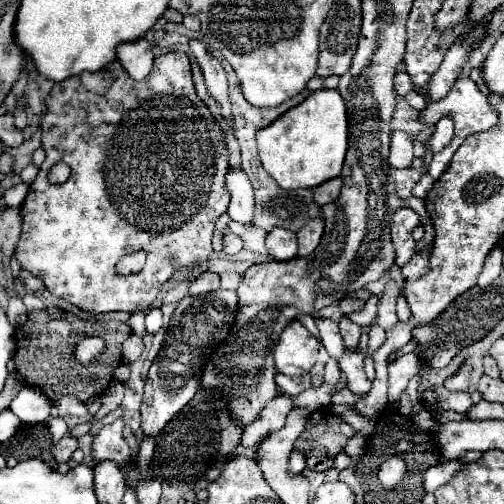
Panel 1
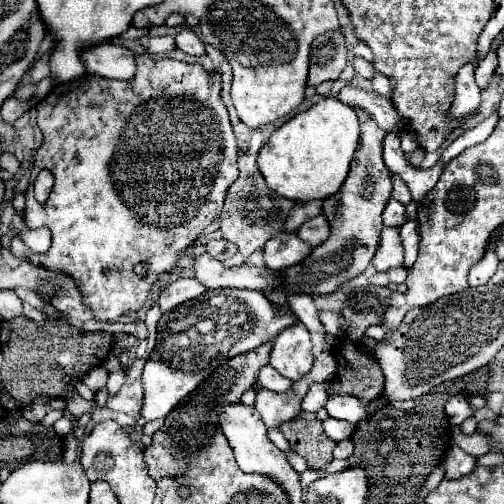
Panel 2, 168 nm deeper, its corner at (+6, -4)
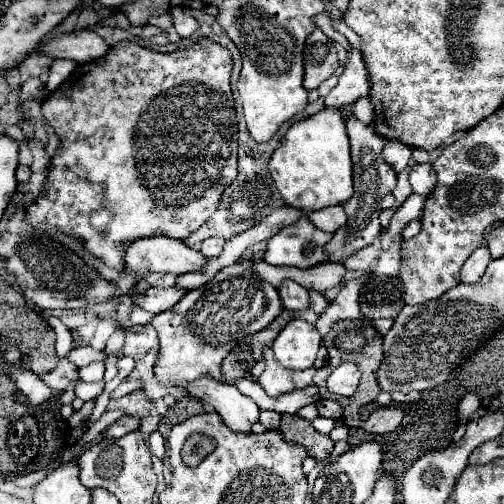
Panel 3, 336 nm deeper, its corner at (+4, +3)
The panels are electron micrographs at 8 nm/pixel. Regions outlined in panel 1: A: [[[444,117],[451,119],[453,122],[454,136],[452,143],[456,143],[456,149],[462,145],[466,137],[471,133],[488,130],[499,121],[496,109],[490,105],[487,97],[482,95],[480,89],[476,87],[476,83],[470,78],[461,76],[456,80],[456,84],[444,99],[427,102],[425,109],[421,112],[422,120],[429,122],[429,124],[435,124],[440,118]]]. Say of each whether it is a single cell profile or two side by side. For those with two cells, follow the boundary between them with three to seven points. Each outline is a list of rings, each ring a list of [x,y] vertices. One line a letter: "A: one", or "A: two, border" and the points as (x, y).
A: one

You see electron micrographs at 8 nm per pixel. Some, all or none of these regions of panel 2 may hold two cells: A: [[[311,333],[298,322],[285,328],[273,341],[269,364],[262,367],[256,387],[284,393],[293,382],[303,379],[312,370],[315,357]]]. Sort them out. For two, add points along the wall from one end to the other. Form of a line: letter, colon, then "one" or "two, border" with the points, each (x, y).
A: two, border (269, 364), (283, 376), (293, 381)

